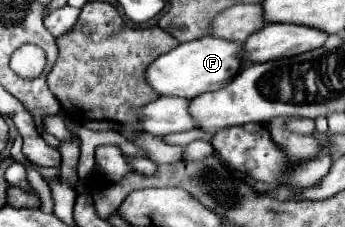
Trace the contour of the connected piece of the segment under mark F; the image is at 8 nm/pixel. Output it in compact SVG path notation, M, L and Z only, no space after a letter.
M198 38L192 42L178 44L174 50L158 56L146 70L146 82L158 96L180 96L180 98L194 98L192 94L212 92L222 88L240 72L244 66L240 58L240 42L226 42L220 38Z

